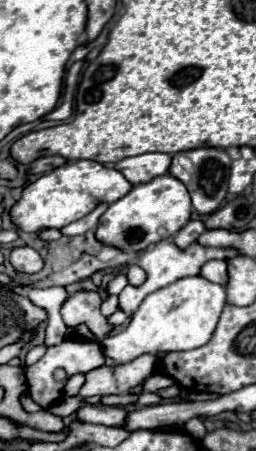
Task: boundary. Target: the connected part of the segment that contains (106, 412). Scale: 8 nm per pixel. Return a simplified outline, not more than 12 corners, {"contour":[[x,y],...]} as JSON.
{"contour":[[82,406],[76,410],[80,422],[122,426],[126,408]]}

